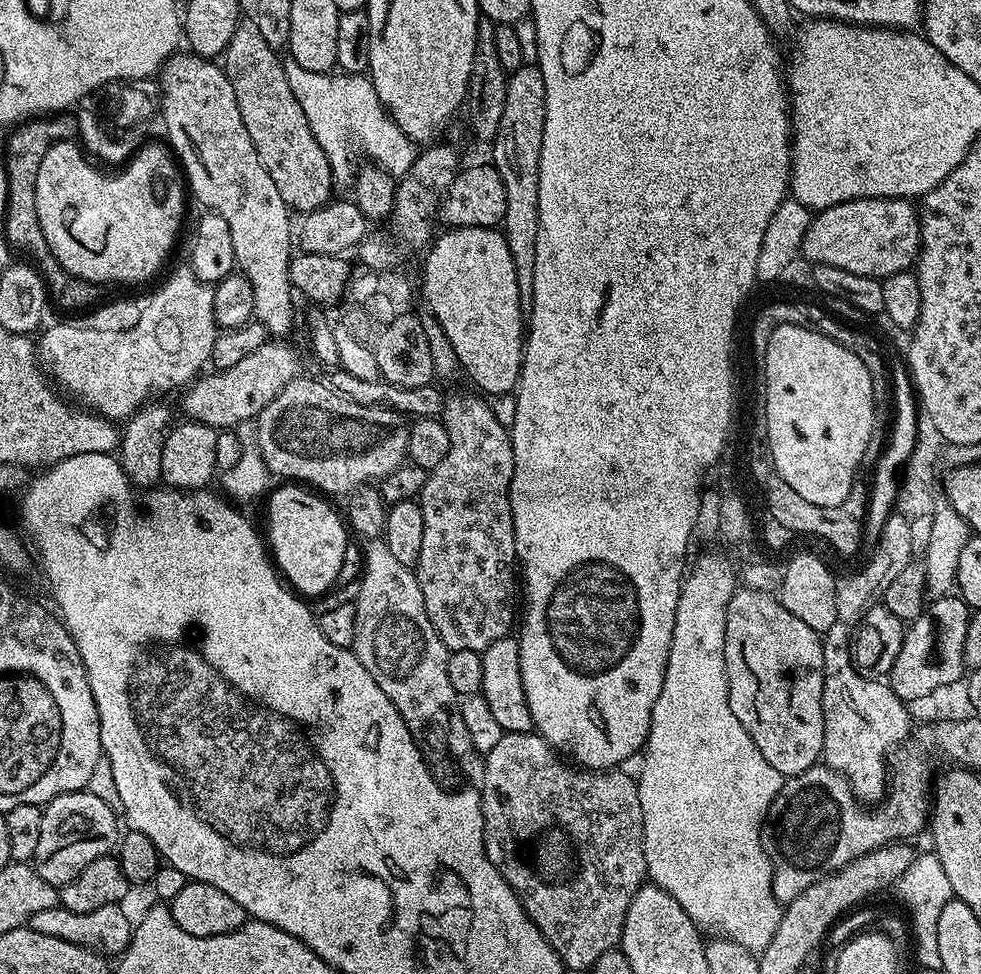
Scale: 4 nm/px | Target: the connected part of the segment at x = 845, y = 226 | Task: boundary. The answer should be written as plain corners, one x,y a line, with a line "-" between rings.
866,198
865,200
847,200
838,206
830,206
829,208
819,209
811,217
811,224
806,230
802,256
808,260
812,260
813,265
825,264
826,266
838,266
838,270
850,270
850,274
866,274
867,276
875,276
883,278
890,274
898,274
899,272
909,271
915,265
920,254
920,217
917,209
914,207
911,199
902,200
875,200
874,198

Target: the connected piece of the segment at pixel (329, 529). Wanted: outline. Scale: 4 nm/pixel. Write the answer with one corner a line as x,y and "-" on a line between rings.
292,482
283,486
285,488
278,489
276,493
273,491
267,497
269,500
266,540
270,545
275,567
301,597
321,597
336,584
338,570
342,570
342,558
350,542
349,529
341,513
339,516
324,501
327,499
323,495

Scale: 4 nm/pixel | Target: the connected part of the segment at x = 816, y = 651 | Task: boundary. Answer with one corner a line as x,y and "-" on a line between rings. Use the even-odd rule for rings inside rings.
744,586
733,592
732,601
728,603
726,610
724,657
726,658
730,710
734,710
734,718
738,718
738,722
742,722
742,726
746,726
746,734
750,734
750,738
754,738
754,746
758,746
758,750
762,750
762,758
766,758
766,762
770,762
770,766
774,766
774,770
778,770
785,778
797,776
802,774
802,770
813,768
821,759
824,751
824,641
821,633
810,630
810,626
806,626
806,622
794,618
794,614
790,614
790,610
786,610
786,606
782,606
771,591

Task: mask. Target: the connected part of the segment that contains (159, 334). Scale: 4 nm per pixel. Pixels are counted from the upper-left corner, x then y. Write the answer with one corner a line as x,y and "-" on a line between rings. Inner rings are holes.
183,267
157,292
148,292
133,300
116,300
113,304
108,302
87,314
64,318
61,324
49,323
39,333
40,340
38,336
38,359
45,373
73,401
113,422
127,421
144,404
159,397
156,396
159,392
168,392
171,388
183,389
197,379
202,372
200,367
211,361
218,335
214,318
213,285
205,284
195,276
191,267

